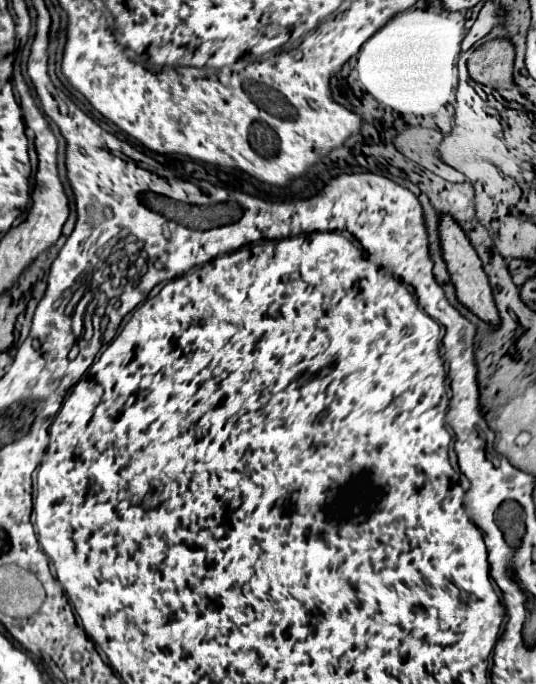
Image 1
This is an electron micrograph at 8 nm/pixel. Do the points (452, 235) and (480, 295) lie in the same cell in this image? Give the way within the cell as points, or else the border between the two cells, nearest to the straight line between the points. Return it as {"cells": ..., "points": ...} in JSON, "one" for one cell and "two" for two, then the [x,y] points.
{"cells":"one","points":[[457,253],[469,266]]}

